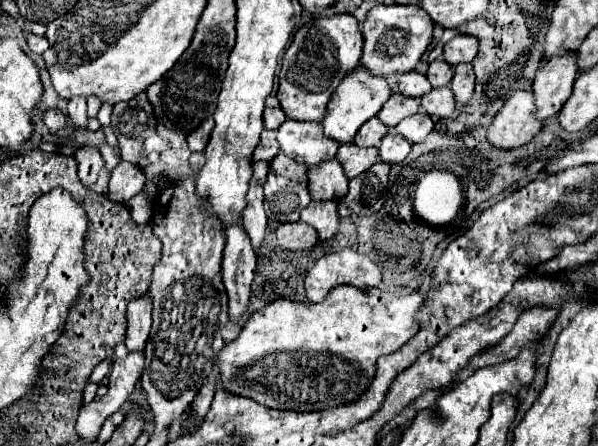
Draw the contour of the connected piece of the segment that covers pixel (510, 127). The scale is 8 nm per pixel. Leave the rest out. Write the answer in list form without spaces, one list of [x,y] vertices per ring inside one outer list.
[[[519,90],[495,114],[487,130],[487,142],[497,150],[515,150],[531,142],[541,126],[535,118],[533,94]]]

